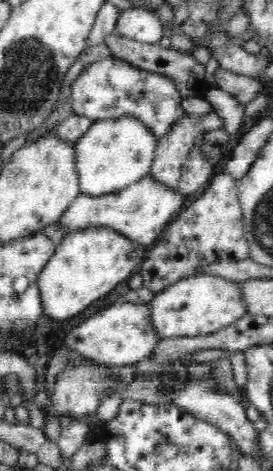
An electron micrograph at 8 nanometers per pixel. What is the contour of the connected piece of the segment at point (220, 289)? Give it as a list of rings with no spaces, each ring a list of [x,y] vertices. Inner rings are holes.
[[[208,273],[180,279],[168,289],[156,292],[153,300],[147,303],[152,308],[153,328],[162,338],[189,338],[217,333],[249,313],[248,307],[241,300],[241,291],[238,283]]]

